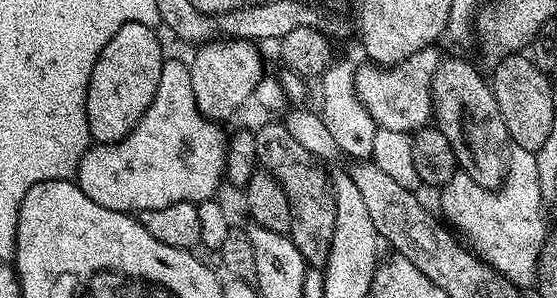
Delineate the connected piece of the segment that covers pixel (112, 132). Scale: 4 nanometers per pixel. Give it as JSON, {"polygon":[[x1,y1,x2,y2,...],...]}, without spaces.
{"polygon":[[124,24,100,52,92,68,86,93,86,115,91,139,95,143,118,142,128,137,132,128,144,116,156,84,160,84,160,68,164,61,162,46,158,43,155,27,144,24]]}

